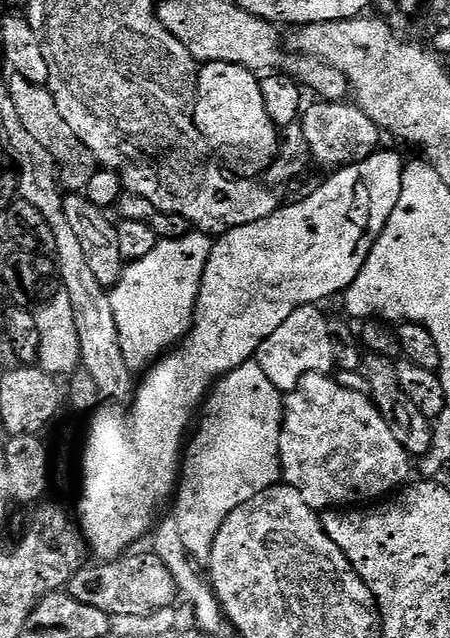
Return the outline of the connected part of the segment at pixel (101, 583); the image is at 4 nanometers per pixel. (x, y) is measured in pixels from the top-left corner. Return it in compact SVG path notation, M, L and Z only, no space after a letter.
M154 552L146 553L132 553L114 564L88 565L71 577L65 587L66 593L81 604L89 604L93 608L99 608L101 612L110 614L115 620L129 616L148 617L161 609L174 607L180 592L173 576Z

